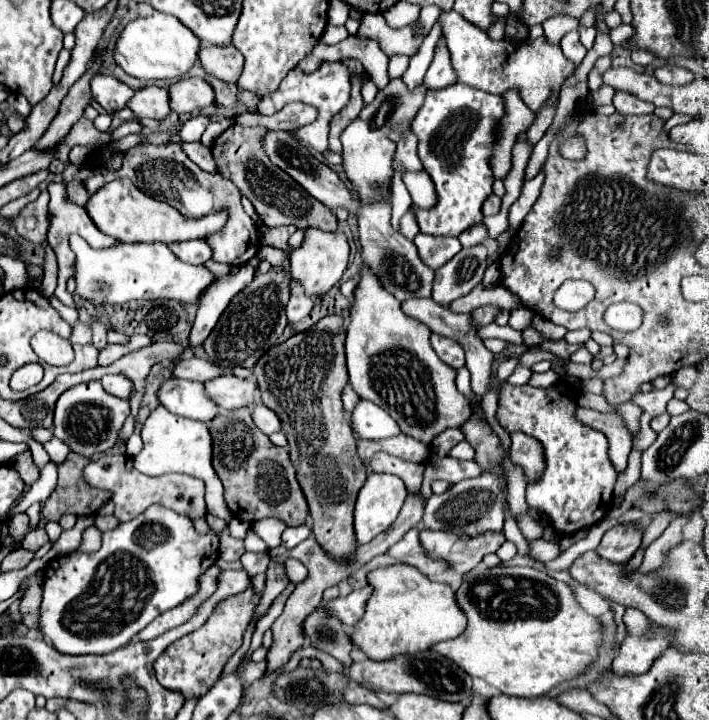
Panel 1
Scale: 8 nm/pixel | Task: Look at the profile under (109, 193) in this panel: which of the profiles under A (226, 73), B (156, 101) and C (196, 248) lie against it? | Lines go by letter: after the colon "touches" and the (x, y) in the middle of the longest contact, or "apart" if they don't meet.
A: apart
B: apart
C: touches (186, 240)

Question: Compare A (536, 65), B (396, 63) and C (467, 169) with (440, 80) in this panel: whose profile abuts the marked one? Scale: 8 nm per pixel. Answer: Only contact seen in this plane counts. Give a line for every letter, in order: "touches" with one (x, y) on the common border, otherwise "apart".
A: touches (450, 57)
B: apart
C: touches (442, 87)

